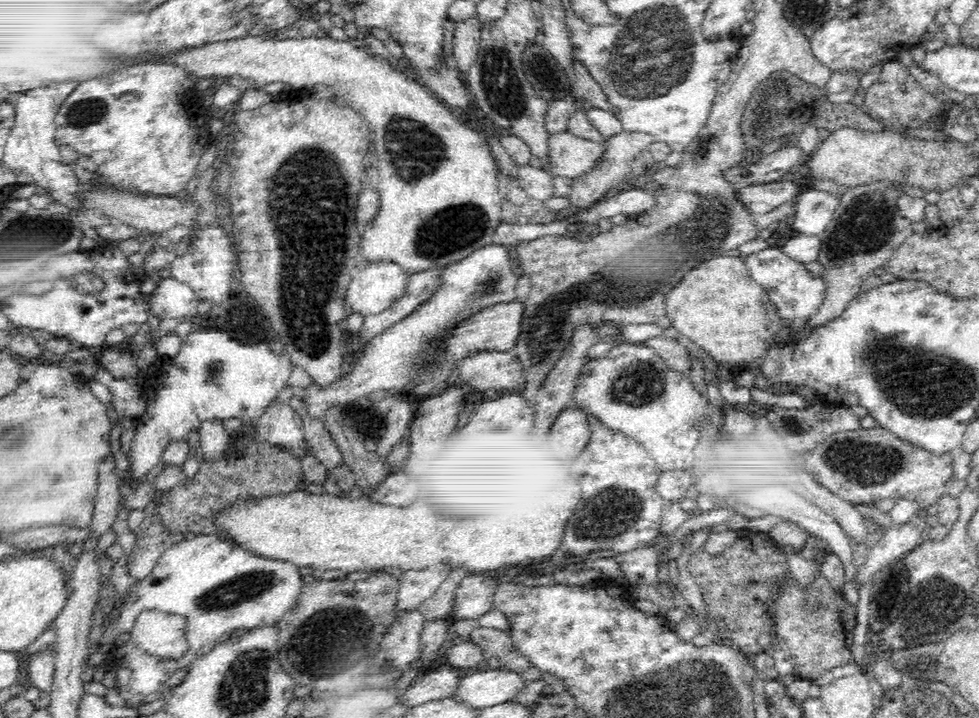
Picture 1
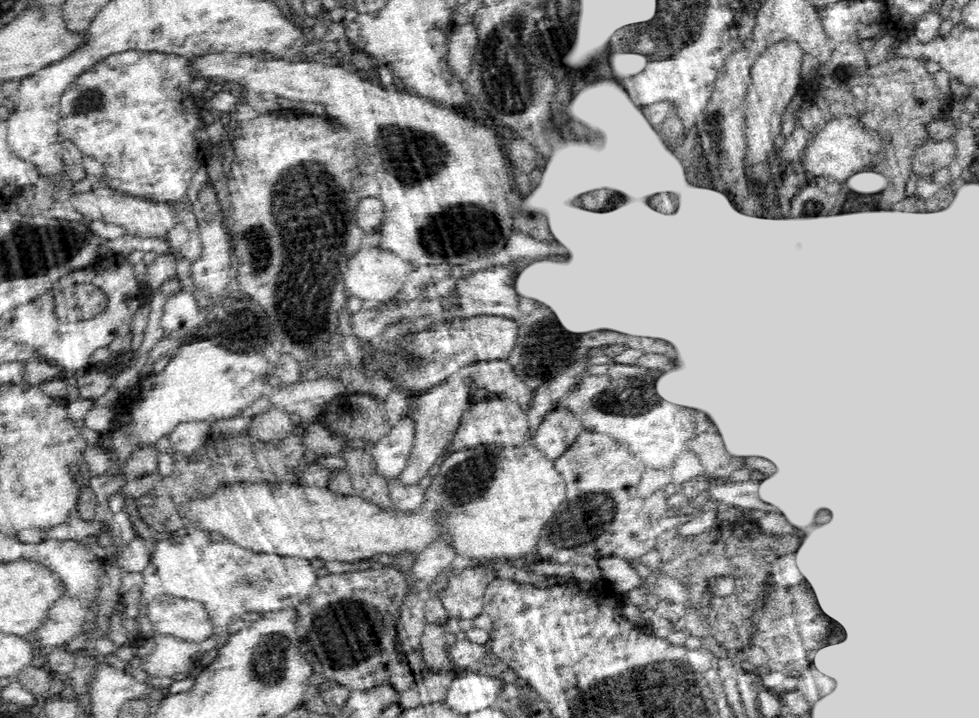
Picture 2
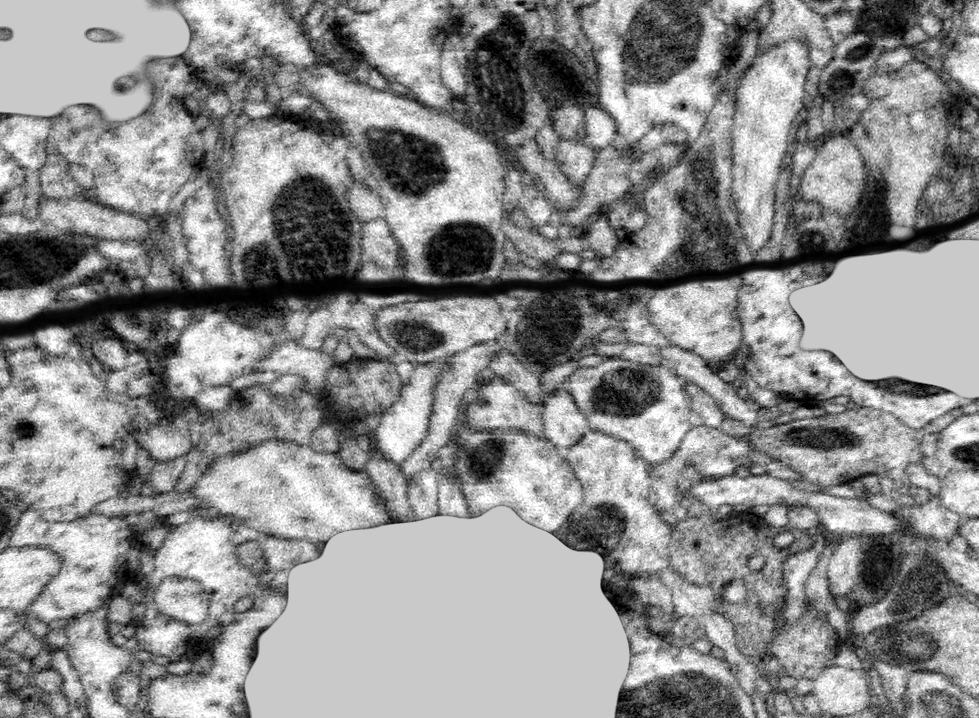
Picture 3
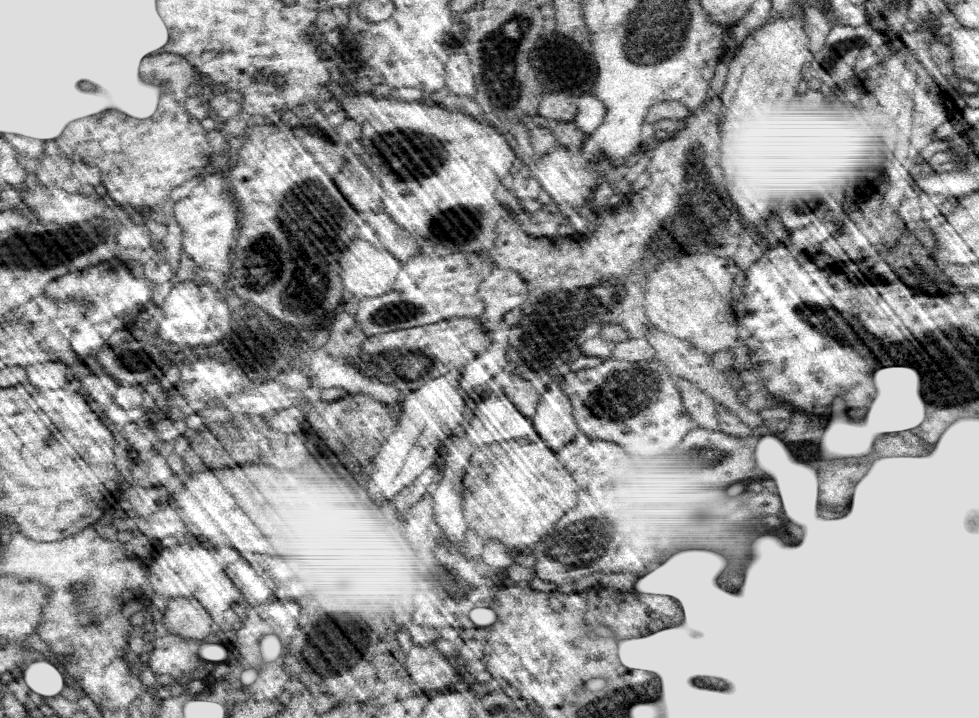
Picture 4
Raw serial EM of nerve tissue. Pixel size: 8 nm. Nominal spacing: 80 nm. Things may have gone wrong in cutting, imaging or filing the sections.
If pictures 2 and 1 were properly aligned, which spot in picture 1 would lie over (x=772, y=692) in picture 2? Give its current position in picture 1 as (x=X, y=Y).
(x=796, y=702)

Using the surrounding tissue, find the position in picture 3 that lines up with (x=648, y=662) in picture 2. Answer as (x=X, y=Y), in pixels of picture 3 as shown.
(x=671, y=673)

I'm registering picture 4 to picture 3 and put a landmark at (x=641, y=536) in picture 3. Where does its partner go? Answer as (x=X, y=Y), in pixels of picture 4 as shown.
(x=636, y=539)

